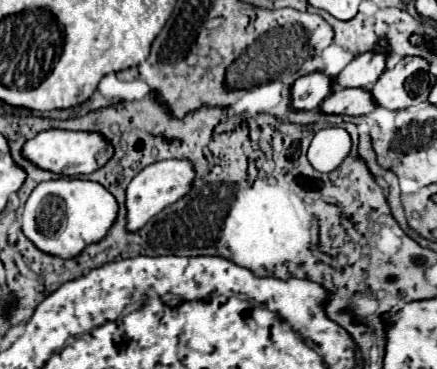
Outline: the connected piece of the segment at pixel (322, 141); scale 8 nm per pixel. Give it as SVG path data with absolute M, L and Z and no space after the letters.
M343 128L319 130L309 146L309 162L319 172L331 172L351 150L351 138Z

